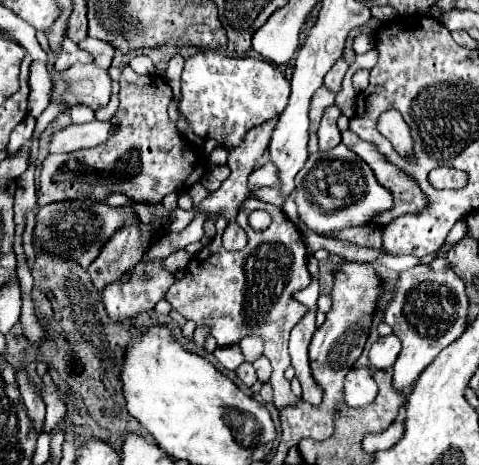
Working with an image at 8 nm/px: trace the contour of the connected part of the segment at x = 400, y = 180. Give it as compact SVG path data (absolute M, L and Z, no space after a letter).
M349 130L343 132L343 144L349 150L353 150L359 158L363 158L373 168L377 180L381 180L381 184L385 184L385 188L393 192L393 198L395 198L393 210L383 212L373 222L377 222L379 226L385 226L393 218L399 218L403 214L423 212L423 208L427 206L427 196L423 194L423 190L417 186L417 182L409 174L405 174L395 164L391 164L383 154L379 154L371 142L361 140L357 134Z

